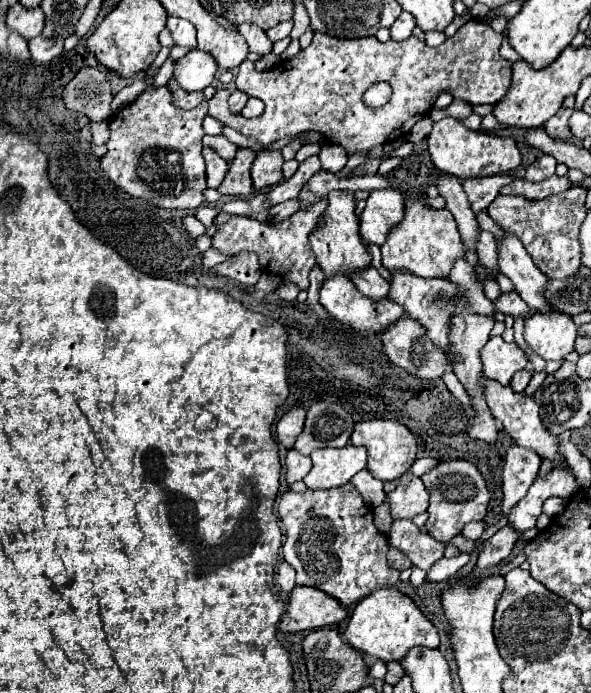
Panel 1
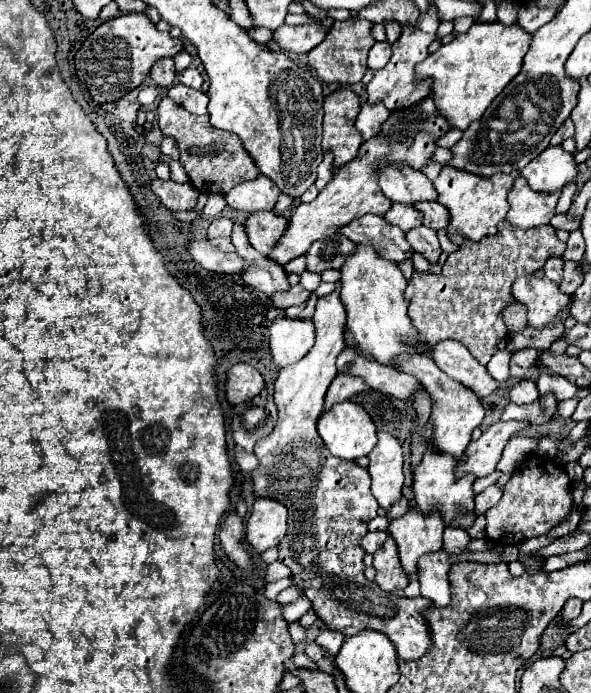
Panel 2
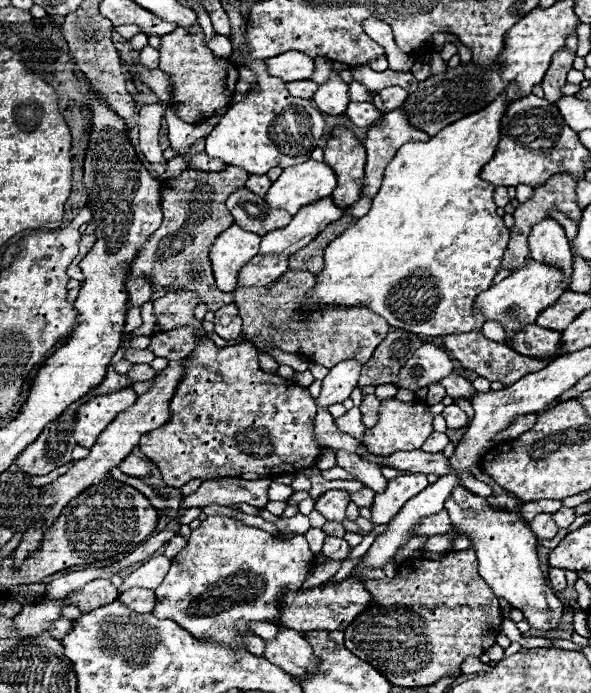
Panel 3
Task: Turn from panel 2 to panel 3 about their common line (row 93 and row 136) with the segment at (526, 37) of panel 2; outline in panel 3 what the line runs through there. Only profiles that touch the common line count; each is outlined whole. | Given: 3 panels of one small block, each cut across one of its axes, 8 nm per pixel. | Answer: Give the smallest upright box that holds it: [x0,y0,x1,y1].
[310,94,510,336]

